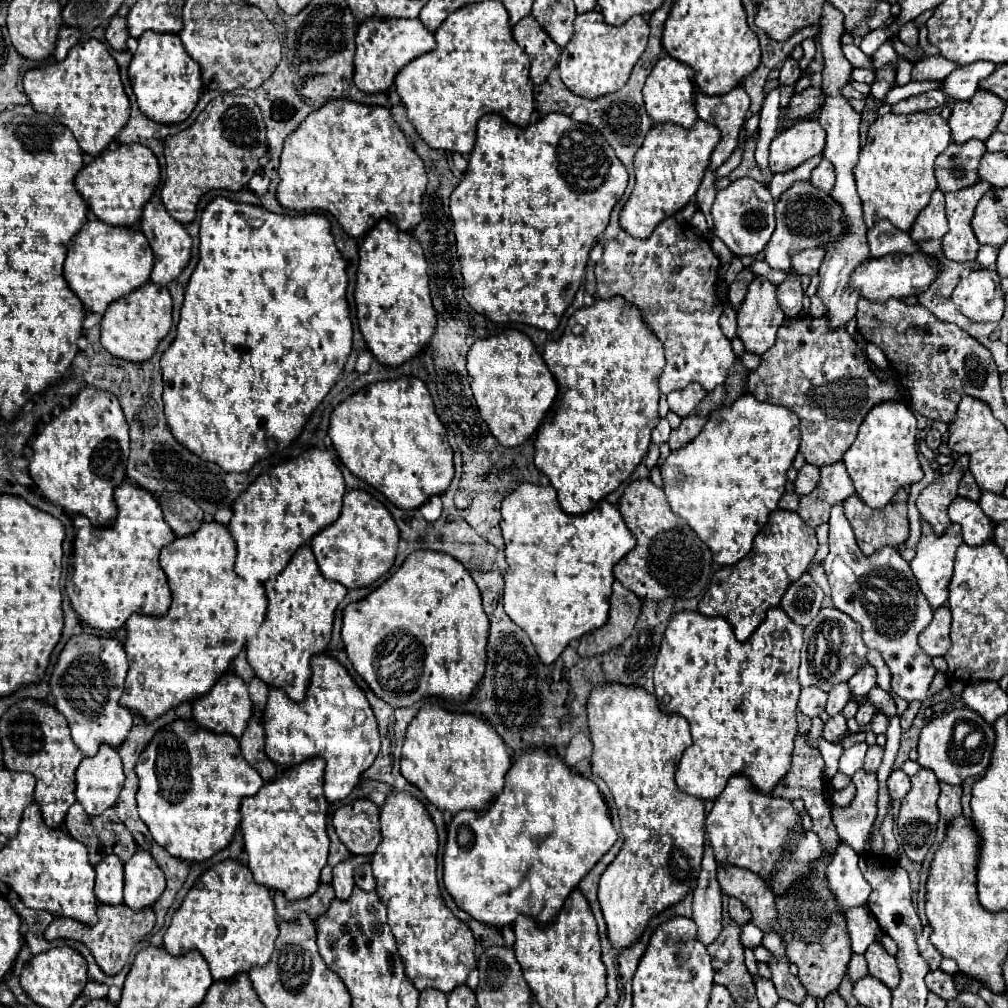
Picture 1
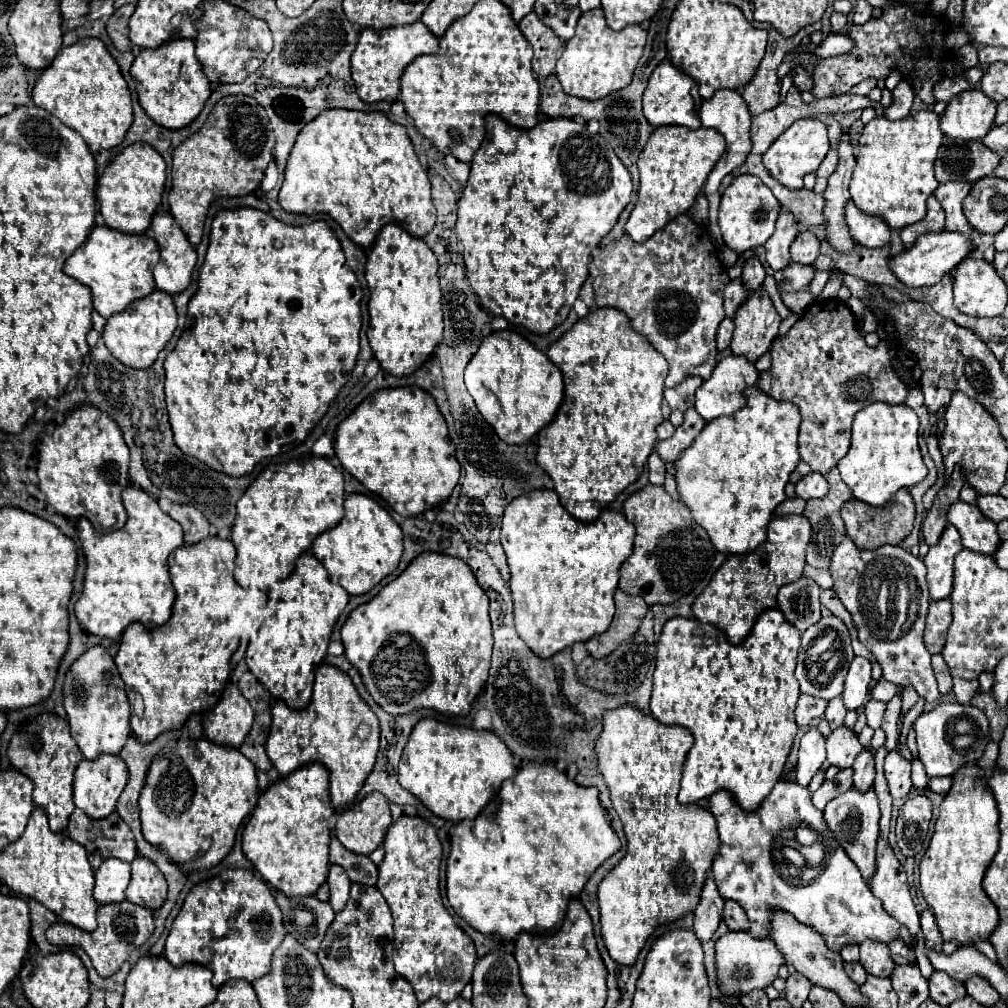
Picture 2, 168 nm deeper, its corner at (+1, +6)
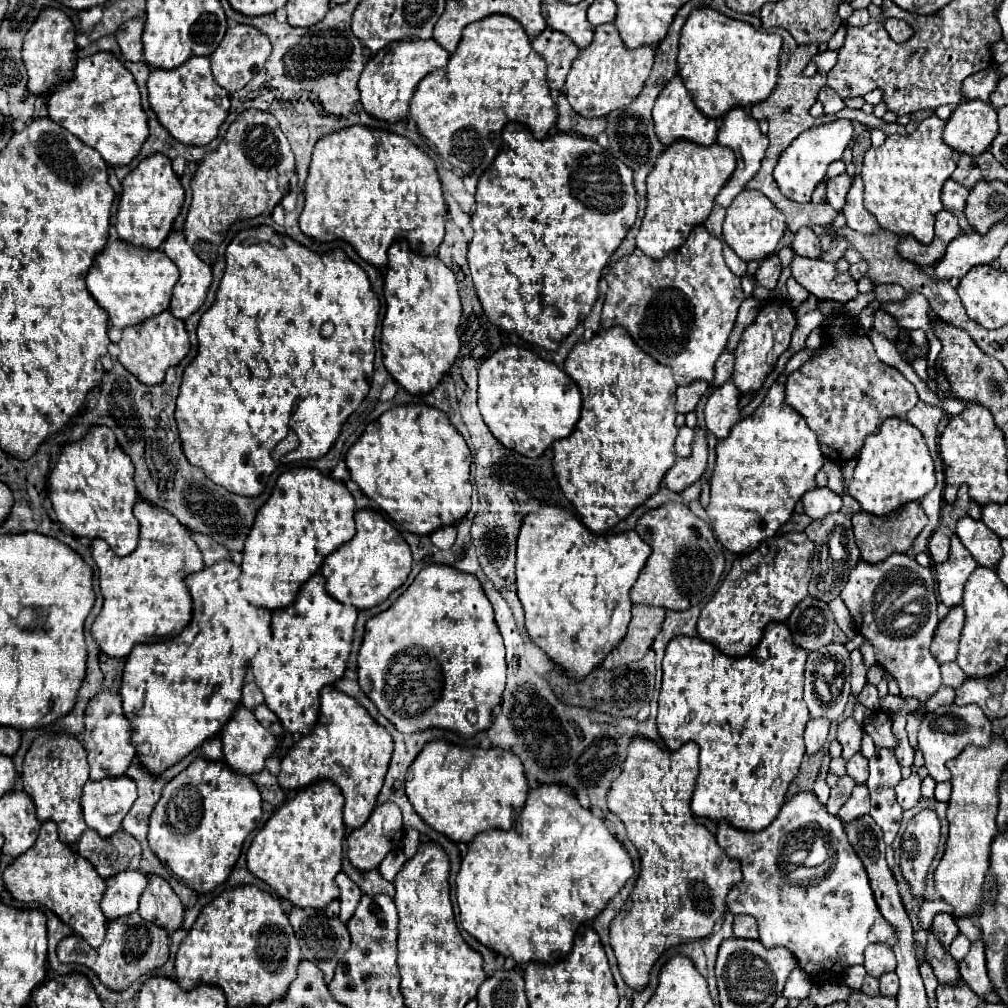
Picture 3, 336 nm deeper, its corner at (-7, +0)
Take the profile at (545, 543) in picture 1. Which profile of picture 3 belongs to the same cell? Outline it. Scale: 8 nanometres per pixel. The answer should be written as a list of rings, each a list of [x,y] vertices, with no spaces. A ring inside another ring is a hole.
[[[545,505],[537,513],[523,517],[517,537],[517,595],[525,609],[525,629],[529,637],[547,653],[553,663],[563,665],[567,675],[583,679],[603,657],[625,637],[631,621],[629,589],[639,577],[651,547],[637,531],[623,531],[613,535],[591,535],[581,519],[559,507]]]

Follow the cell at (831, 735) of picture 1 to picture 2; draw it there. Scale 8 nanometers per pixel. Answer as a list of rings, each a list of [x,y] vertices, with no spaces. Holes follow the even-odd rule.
[[[839,727],[827,737],[827,761],[839,769],[851,767],[861,751],[863,745],[859,743],[857,735],[847,727]]]

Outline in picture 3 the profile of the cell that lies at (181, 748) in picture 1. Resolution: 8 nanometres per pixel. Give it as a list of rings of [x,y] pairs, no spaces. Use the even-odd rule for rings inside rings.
[[[197,757],[187,769],[183,769],[163,787],[161,799],[149,817],[149,833],[147,833],[149,845],[161,859],[161,863],[171,867],[173,875],[179,877],[179,881],[183,881],[197,893],[207,893],[229,877],[235,861],[241,855],[241,847],[247,835],[257,827],[257,819],[261,819],[261,803],[263,803],[261,793],[247,775],[231,771],[229,765],[225,765],[225,761],[211,761],[205,757]]]

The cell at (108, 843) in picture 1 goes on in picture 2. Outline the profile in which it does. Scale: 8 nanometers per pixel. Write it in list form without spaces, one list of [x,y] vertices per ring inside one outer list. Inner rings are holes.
[[[75,809],[67,825],[67,835],[87,849],[93,869],[99,869],[99,865],[109,857],[117,857],[127,863],[137,857],[131,829],[123,823],[123,819],[119,819],[117,813],[95,821]]]

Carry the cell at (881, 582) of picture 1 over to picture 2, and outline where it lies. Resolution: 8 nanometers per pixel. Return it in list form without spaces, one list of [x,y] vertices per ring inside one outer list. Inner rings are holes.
[[[845,537],[831,559],[835,593],[851,613],[859,641],[877,657],[883,677],[897,687],[913,687],[925,701],[937,701],[937,681],[931,669],[931,655],[923,645],[923,629],[929,607],[925,565],[899,545],[883,545],[875,551],[861,551]]]

